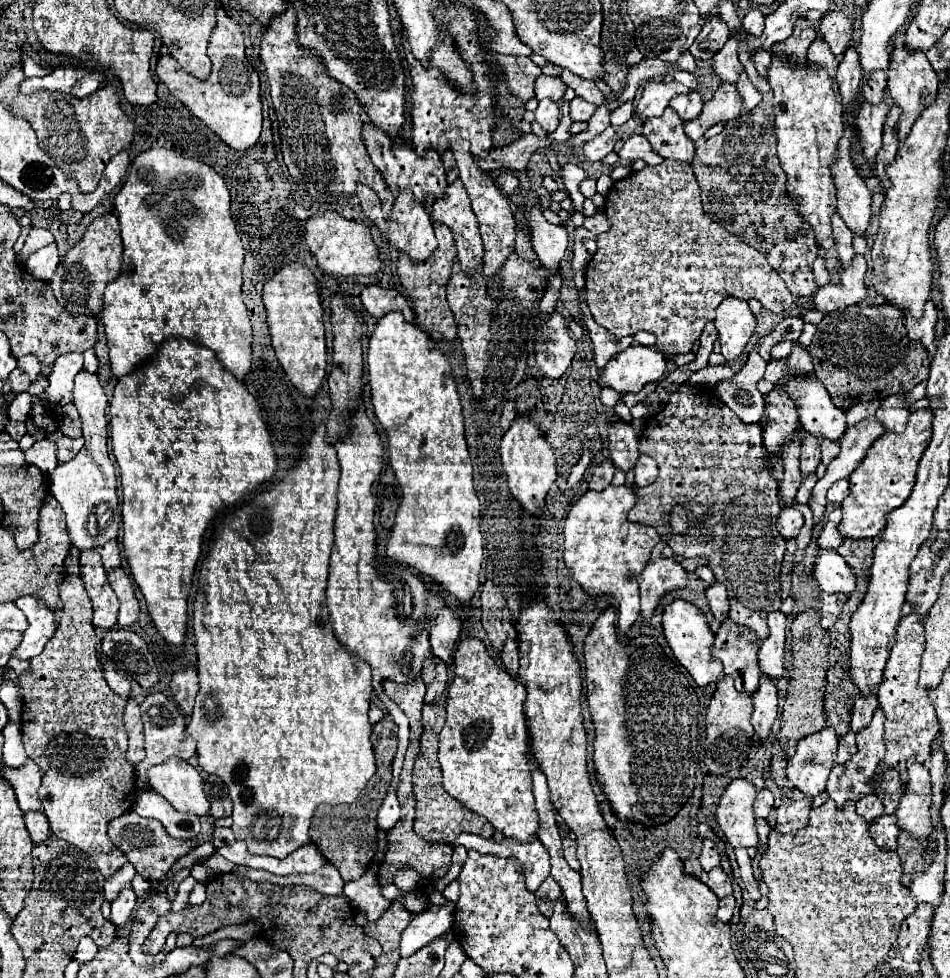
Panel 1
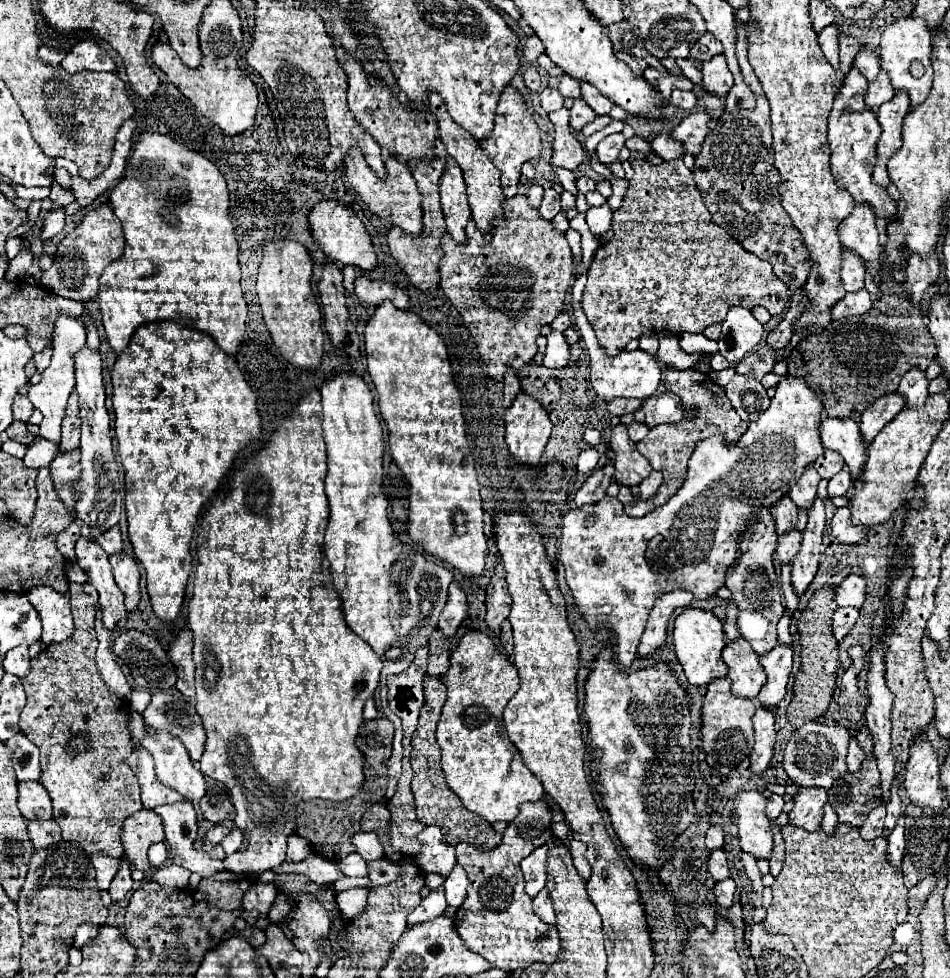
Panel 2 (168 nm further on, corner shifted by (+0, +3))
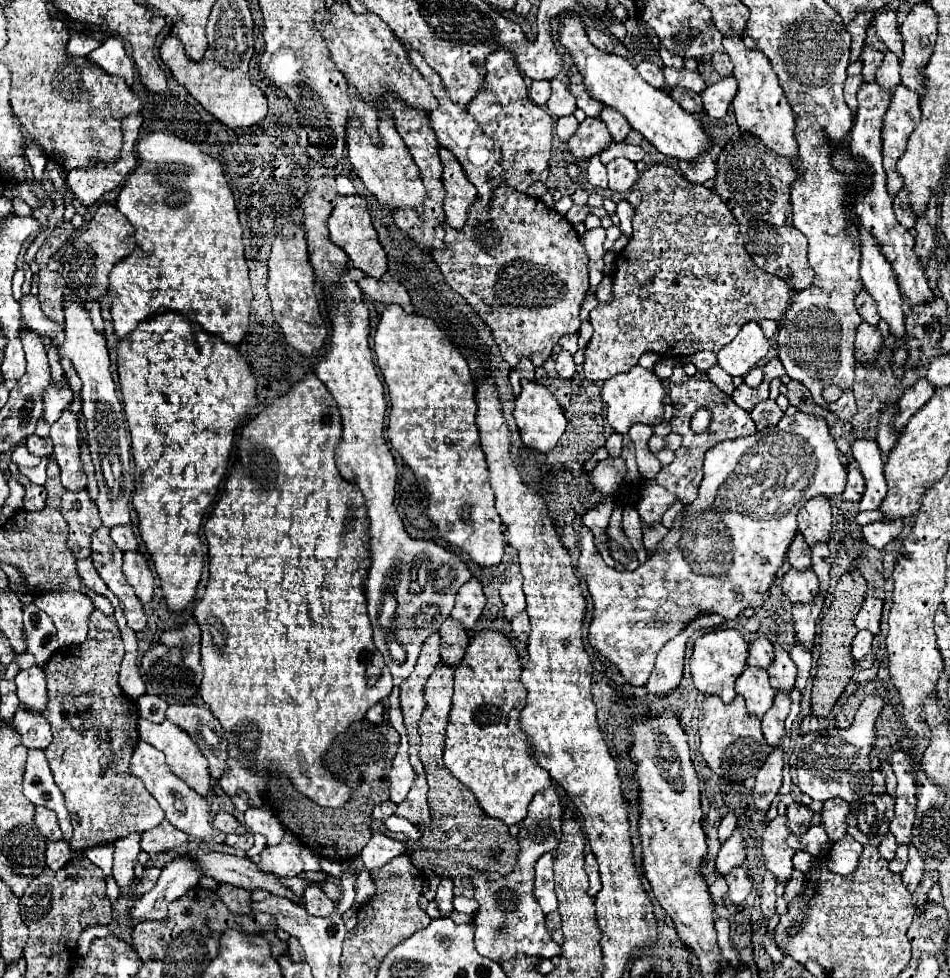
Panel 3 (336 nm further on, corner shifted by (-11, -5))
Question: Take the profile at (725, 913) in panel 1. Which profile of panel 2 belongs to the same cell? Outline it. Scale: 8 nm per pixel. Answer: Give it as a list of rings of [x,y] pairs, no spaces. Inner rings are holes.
[[[732,879],[716,881],[714,895],[716,895],[718,905],[722,905],[722,907],[730,907],[730,905],[732,905],[732,895],[734,895],[734,881],[732,881]]]

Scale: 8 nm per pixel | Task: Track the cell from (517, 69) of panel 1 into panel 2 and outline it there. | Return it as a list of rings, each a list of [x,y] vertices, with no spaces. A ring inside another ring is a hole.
[[[528,67],[526,69],[526,73],[524,73],[524,83],[526,83],[526,87],[530,89],[530,91],[538,91],[540,89],[540,75],[538,75],[538,71],[534,69],[534,67]]]

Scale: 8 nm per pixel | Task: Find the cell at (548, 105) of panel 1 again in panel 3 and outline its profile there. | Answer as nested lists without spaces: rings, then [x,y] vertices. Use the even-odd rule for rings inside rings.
[[[551,79],[551,99],[547,101],[547,109],[555,115],[555,117],[563,117],[563,115],[571,115],[577,105],[575,105],[575,97],[571,95],[571,91],[567,89],[567,85],[559,79]]]

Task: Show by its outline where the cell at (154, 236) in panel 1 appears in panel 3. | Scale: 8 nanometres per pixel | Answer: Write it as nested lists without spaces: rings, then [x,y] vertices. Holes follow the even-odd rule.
[[[167,133],[143,137],[137,145],[137,155],[141,159],[139,167],[127,177],[117,199],[117,209],[129,219],[137,239],[135,251],[109,273],[111,317],[117,337],[127,337],[141,321],[153,315],[175,311],[201,325],[203,331],[219,335],[229,345],[237,347],[249,329],[253,291],[243,253],[241,223],[221,163],[205,155],[195,143]]]

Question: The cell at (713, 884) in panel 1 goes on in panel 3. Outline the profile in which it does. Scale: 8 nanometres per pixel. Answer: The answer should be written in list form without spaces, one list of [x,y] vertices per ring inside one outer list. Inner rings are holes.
[[[735,831],[731,835],[731,839],[727,839],[727,843],[721,845],[719,849],[719,855],[715,859],[715,869],[721,873],[721,875],[727,875],[731,873],[733,869],[741,867],[743,861],[745,861],[745,855],[747,855],[747,845],[743,841],[743,837],[739,835],[739,831]]]

